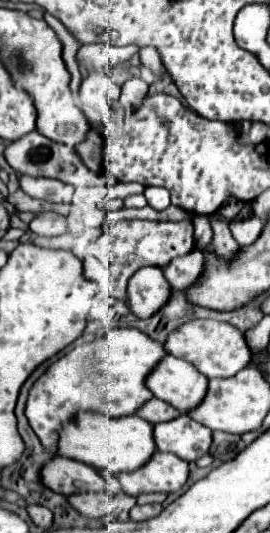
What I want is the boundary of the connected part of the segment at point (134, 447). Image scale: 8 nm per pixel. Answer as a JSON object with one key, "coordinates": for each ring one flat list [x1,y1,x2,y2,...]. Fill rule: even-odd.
{"coordinates":[[86,412,86,416,78,416,78,420,70,420,70,424,66,424,62,430,60,448,62,456,86,462,98,470,108,470,110,474,134,472,142,468,142,464,146,464,156,452,154,426,136,414,114,420,102,414,94,416,92,412]]}

